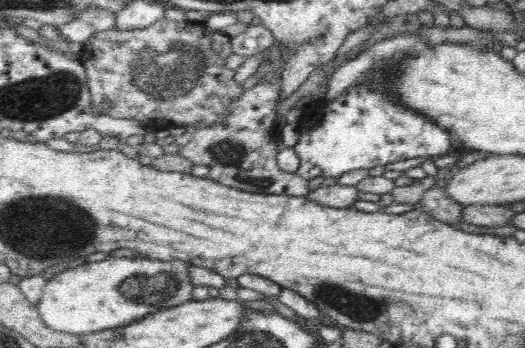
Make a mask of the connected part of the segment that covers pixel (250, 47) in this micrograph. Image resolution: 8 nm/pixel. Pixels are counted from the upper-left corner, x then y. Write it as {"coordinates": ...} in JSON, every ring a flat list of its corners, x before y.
{"coordinates":[[256,21,248,24,245,32,232,38,232,52,240,56,250,57,266,50,274,41,275,38,271,30,268,30,262,22]]}

